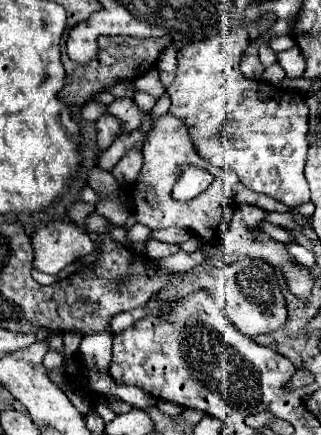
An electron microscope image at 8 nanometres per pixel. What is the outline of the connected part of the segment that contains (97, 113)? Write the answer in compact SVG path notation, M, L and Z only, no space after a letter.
M94 102L84 104L84 106L82 106L82 120L94 122L94 120L98 120L104 112L106 112L106 106L104 106L104 104L94 104Z

